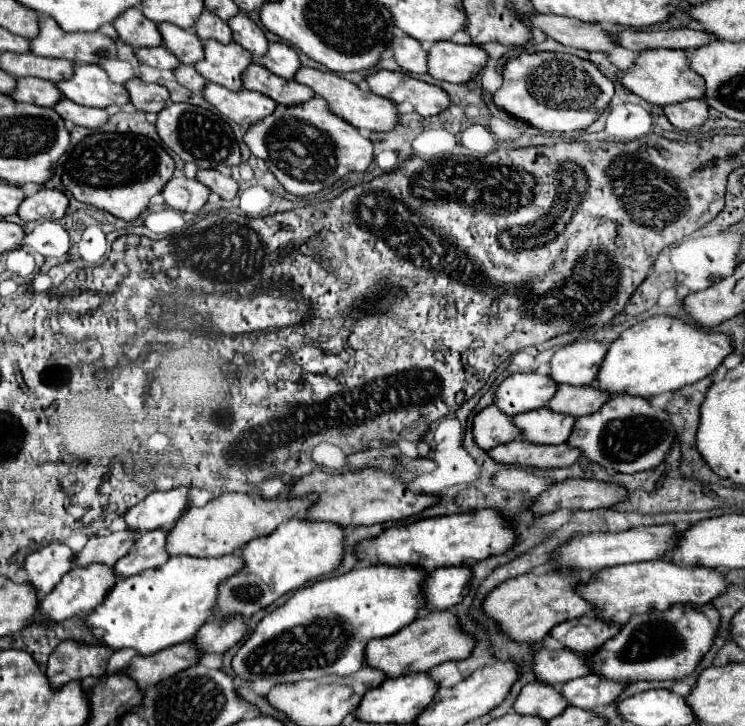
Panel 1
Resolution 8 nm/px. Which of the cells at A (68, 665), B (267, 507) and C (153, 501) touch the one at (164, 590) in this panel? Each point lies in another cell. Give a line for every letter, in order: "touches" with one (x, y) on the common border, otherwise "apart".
A: touches (106, 646)
B: touches (203, 557)
C: apart

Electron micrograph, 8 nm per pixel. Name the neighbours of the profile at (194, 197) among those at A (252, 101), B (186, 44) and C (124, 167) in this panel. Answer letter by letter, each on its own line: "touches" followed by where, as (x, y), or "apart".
A: apart
B: apart
C: touches (169, 180)

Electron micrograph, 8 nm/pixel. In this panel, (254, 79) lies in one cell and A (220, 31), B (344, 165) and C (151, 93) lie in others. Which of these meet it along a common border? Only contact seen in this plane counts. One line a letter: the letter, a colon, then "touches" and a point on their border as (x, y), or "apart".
A: apart
B: touches (296, 104)
C: apart

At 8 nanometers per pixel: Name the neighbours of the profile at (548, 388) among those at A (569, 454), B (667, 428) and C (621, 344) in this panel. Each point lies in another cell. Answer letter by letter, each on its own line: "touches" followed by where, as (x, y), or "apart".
A: apart
B: apart
C: apart

